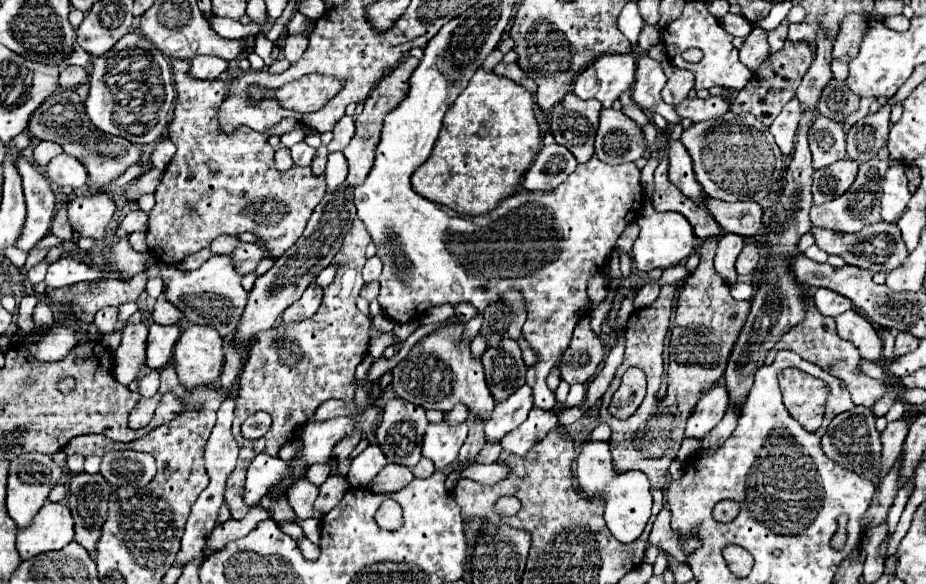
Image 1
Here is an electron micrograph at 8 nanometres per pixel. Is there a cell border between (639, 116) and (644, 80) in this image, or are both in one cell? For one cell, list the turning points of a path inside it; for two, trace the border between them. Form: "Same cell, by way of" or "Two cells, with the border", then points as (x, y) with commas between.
Two cells, with the border (632, 89), (632, 97), (635, 101), (635, 104), (638, 104), (644, 111), (646, 111), (646, 113), (650, 115)

